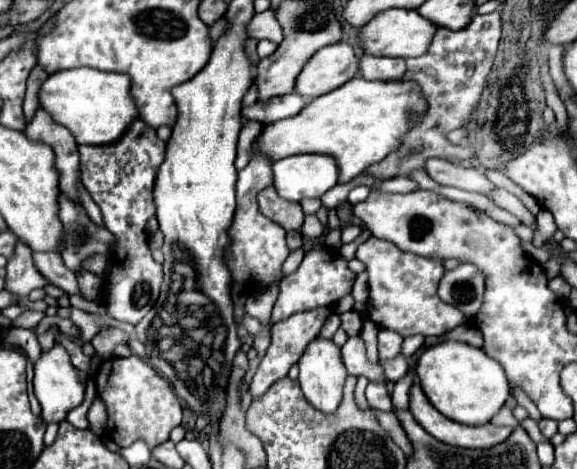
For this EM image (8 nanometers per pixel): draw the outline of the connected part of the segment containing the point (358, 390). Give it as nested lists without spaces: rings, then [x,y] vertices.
[[[359,377],[357,379],[357,384],[354,391],[356,404],[359,408],[363,410],[369,408],[368,402],[365,397],[365,389],[368,383],[369,381],[366,378]]]

